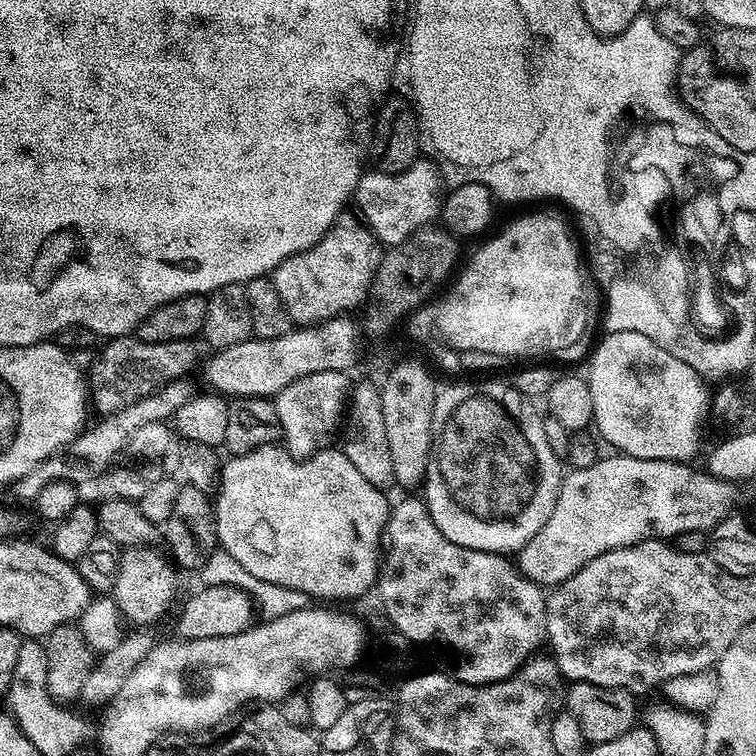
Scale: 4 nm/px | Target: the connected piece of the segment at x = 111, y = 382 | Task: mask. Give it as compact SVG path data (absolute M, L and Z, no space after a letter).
M117 336L109 339L108 344L100 352L100 357L92 364L92 376L90 372L90 400L93 405L104 408L105 413L116 412L119 408L130 406L136 400L148 396L150 393L168 384L171 380L185 377L188 371L196 364L200 352L196 349L197 341L190 340L167 340L166 342L142 342L135 336Z

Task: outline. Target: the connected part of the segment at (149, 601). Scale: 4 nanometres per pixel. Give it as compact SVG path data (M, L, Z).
M152 546L126 548L123 549L120 557L118 578L114 582L110 596L115 600L121 617L127 623L129 620L130 623L136 624L132 626L150 626L146 624L162 619L176 596L177 569L173 567L163 551L162 553L156 551L160 550Z

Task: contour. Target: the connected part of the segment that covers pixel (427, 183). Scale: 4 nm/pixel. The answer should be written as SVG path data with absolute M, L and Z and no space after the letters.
M417 158L401 172L368 170L361 175L354 193L359 215L384 246L395 246L408 240L414 233L431 225L442 212L442 176L437 165L428 158Z

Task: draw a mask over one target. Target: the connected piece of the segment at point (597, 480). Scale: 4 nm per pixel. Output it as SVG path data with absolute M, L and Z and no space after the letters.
M619 454L616 457L597 460L597 462L590 465L589 468L577 468L570 471L571 473L569 476L567 473L567 475L561 479L560 493L556 499L554 514L550 514L550 518L546 518L546 526L542 526L542 530L538 530L538 534L534 534L534 538L530 538L530 542L526 542L526 546L520 549L518 553L518 567L520 572L526 578L530 578L538 585L555 586L562 582L566 582L566 578L578 574L578 570L582 570L582 566L594 562L594 558L598 558L610 550L629 548L635 544L642 543L643 540L651 540L653 538L667 541L669 538L675 538L682 534L686 534L690 530L698 530L699 532L707 533L709 530L715 528L725 516L733 511L734 503L732 504L732 502L736 498L737 485L726 480L720 480L707 470L701 470L701 472L699 472L698 469L691 468L692 466L691 463L681 462L679 460L643 460L642 458L634 458L633 456Z

